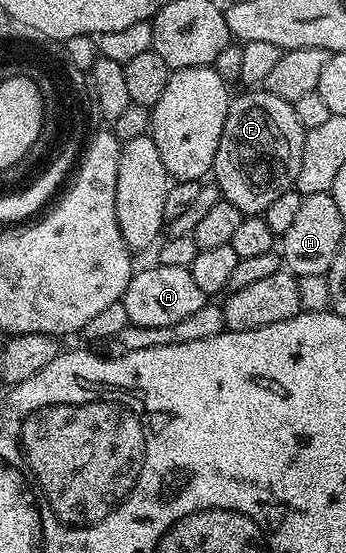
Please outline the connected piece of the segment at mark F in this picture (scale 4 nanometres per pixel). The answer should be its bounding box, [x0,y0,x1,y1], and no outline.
[213,88,305,216]

